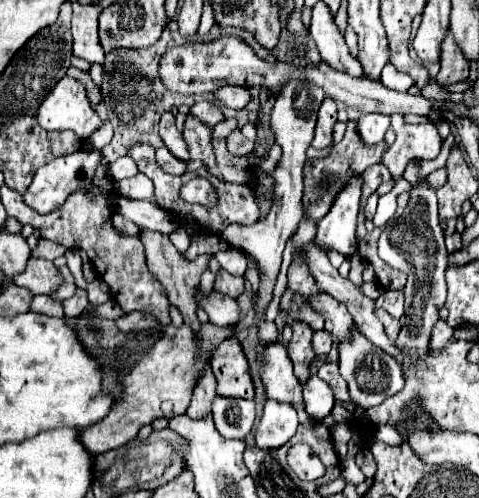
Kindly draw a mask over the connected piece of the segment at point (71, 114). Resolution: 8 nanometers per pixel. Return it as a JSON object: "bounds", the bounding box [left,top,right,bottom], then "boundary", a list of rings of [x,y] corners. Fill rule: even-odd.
{"bounds":[36,76,102,140],"boundary":[[[64,76],[50,90],[36,118],[44,130],[72,130],[82,140],[102,126],[102,120],[90,106],[84,84],[70,76]]]}

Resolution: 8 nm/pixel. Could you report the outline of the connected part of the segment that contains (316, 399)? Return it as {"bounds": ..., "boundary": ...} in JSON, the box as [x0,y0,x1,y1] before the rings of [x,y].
{"bounds":[304,376,334,422],"boundary":[[[312,376],[304,388],[304,406],[306,406],[306,412],[318,422],[322,420],[324,416],[330,414],[332,406],[334,406],[334,394],[330,392],[330,386],[320,380],[318,376]]]}

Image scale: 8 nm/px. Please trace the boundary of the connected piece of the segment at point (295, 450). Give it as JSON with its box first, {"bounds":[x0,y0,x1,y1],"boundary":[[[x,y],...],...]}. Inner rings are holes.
{"bounds":[288,443,326,481],"boundary":[[[304,443],[293,445],[289,449],[288,466],[300,480],[314,481],[322,478],[326,472],[320,458]]]}

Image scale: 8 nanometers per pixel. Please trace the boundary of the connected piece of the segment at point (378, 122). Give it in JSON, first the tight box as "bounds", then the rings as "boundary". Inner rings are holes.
{"bounds":[356,114,390,146],"boundary":[[[364,114],[356,122],[356,132],[364,144],[372,146],[384,140],[384,132],[390,126],[390,118],[386,114]]]}

